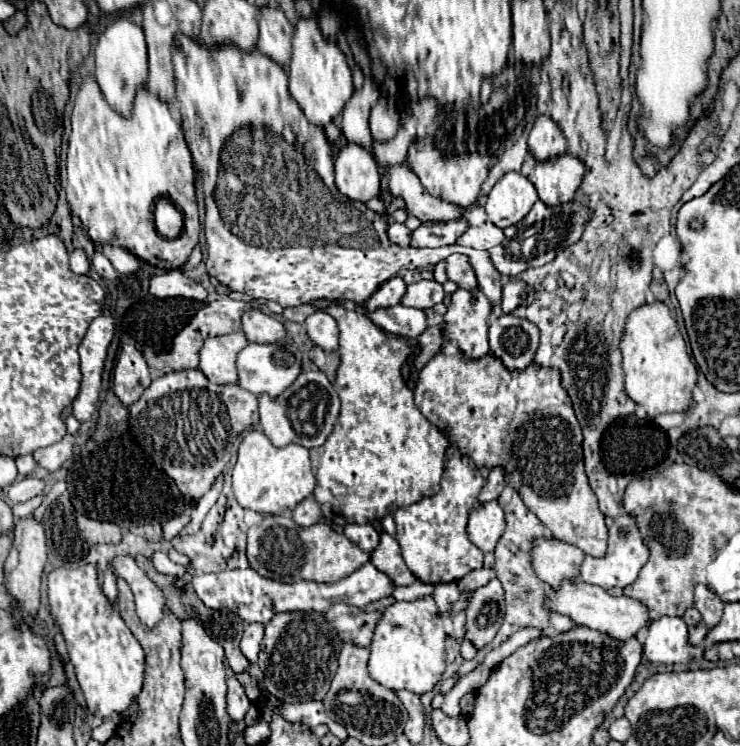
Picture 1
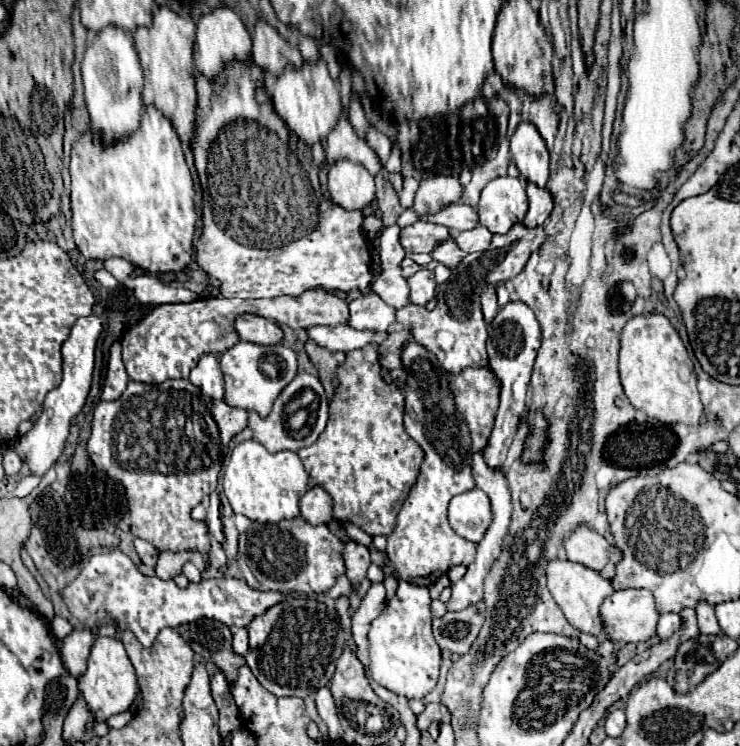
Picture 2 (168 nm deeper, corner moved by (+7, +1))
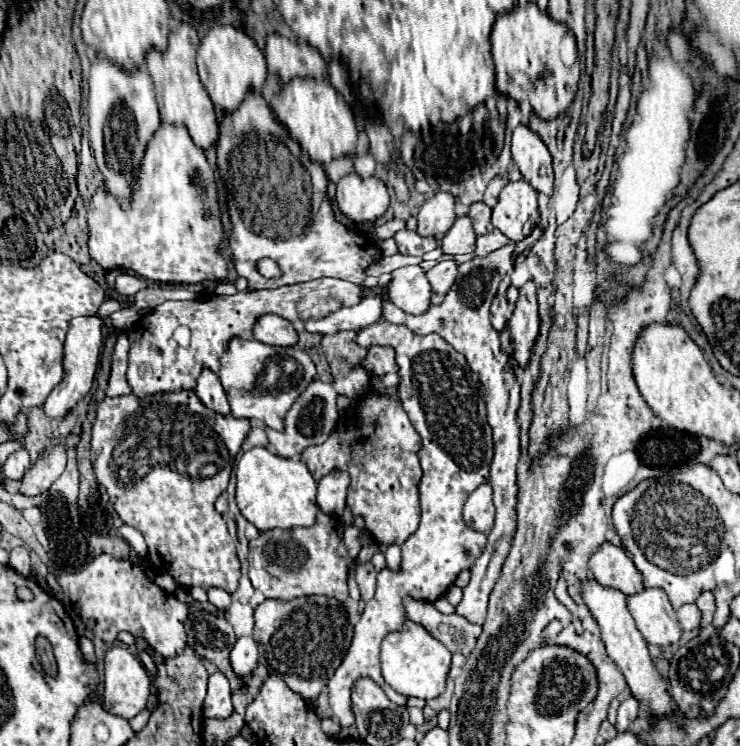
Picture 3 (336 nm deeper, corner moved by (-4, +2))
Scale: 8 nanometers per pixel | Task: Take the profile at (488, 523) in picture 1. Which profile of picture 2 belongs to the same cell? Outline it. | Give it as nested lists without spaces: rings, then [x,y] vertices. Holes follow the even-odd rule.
[[[479,488],[451,498],[449,524],[459,536],[465,536],[465,540],[477,544],[477,540],[481,540],[481,536],[485,534],[485,528],[489,528],[489,520],[489,496],[485,496],[485,492],[481,492]]]

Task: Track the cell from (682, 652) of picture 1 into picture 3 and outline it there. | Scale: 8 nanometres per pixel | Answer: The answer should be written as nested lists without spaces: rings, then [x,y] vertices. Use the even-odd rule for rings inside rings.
[[[682,605],[678,611],[678,623],[682,631],[692,631],[700,623],[700,611],[696,605]]]

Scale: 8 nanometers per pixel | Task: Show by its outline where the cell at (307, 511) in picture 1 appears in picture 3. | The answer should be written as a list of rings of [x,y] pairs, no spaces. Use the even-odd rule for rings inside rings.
[[[332,471],[330,475],[318,481],[318,495],[316,503],[322,513],[332,517],[342,517],[346,509],[346,491],[348,491],[350,477],[344,471]]]

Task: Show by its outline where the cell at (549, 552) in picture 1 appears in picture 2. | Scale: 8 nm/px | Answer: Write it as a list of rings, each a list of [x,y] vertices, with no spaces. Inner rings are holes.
[[[553,560],[547,564],[547,588],[561,606],[565,618],[581,632],[593,634],[593,636],[605,636],[603,620],[599,614],[599,606],[607,596],[611,596],[615,590],[609,580],[601,578],[597,572],[569,560]]]

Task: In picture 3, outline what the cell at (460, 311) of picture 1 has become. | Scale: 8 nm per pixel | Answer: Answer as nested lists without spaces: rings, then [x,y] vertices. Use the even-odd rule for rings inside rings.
[[[510,241],[508,245],[492,251],[486,257],[472,257],[470,261],[458,267],[458,277],[452,289],[446,293],[442,305],[430,305],[422,315],[408,315],[390,301],[384,303],[384,319],[394,325],[406,325],[416,335],[438,333],[444,341],[448,341],[456,351],[460,351],[472,371],[478,375],[484,391],[488,423],[492,427],[494,437],[494,459],[490,465],[490,479],[488,483],[494,489],[494,505],[496,505],[496,523],[488,535],[488,545],[484,553],[476,559],[472,567],[470,583],[464,587],[464,597],[456,607],[456,613],[466,617],[472,623],[484,623],[488,597],[496,579],[500,577],[500,567],[508,557],[512,535],[516,533],[516,467],[520,457],[520,427],[516,421],[516,413],[520,407],[520,383],[514,375],[514,367],[508,361],[506,351],[500,347],[500,333],[490,323],[490,305],[496,293],[504,293],[510,287],[510,275],[514,273],[514,249],[516,243]]]

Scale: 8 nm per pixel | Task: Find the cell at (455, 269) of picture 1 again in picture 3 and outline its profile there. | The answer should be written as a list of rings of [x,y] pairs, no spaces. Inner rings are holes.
[[[458,217],[452,229],[442,239],[442,251],[452,257],[462,253],[474,253],[474,241],[476,233],[472,229],[470,217]]]

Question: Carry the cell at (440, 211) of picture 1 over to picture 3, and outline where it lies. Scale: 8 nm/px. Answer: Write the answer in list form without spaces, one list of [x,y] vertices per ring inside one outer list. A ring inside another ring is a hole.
[[[472,203],[470,205],[468,217],[472,219],[472,225],[474,225],[476,235],[486,235],[486,233],[492,231],[490,215],[492,215],[492,209],[486,203]]]

